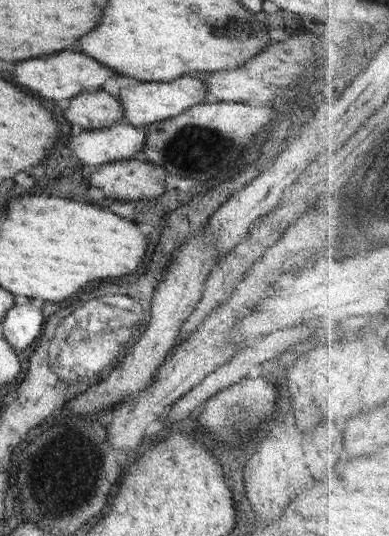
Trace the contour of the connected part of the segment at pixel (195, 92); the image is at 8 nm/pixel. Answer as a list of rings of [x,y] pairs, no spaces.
[[[185,75],[168,82],[142,82],[123,87],[119,91],[118,99],[123,107],[124,123],[141,128],[156,121],[175,117],[191,106],[211,101],[209,93],[204,89],[206,86],[199,79]]]

